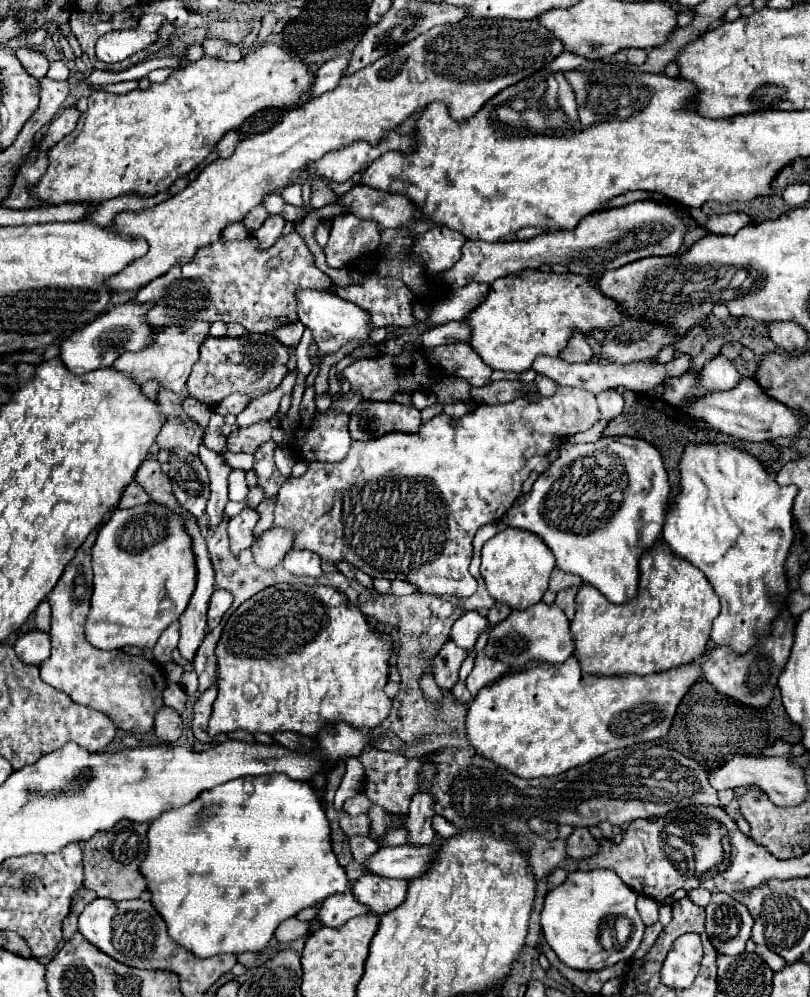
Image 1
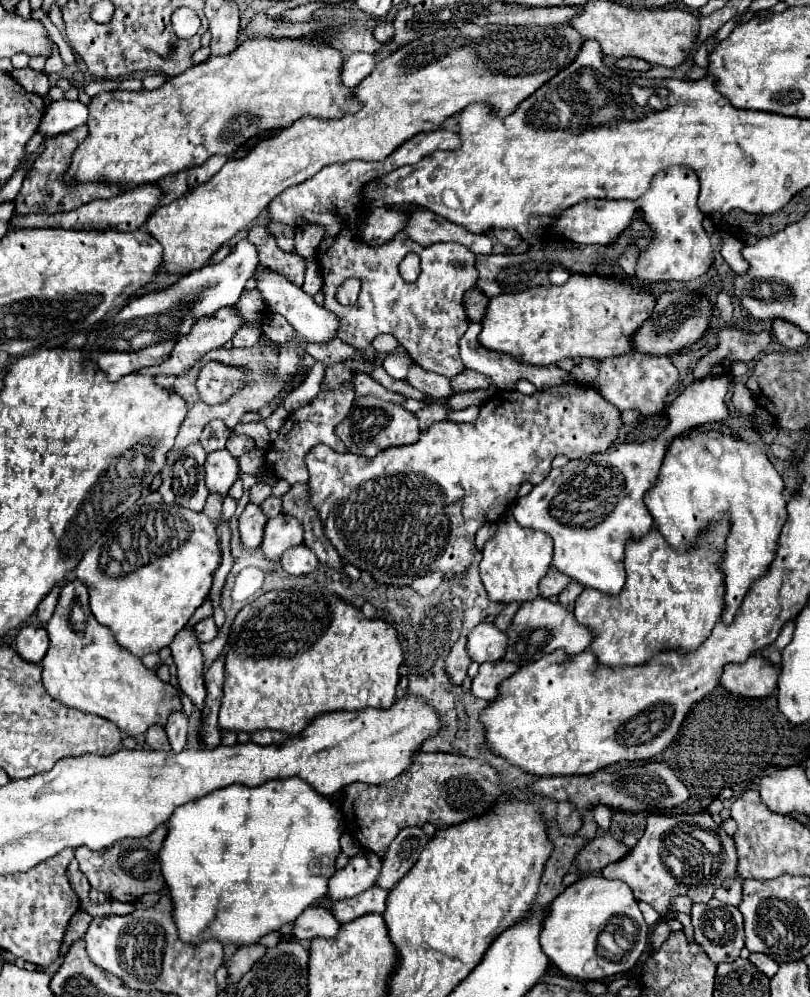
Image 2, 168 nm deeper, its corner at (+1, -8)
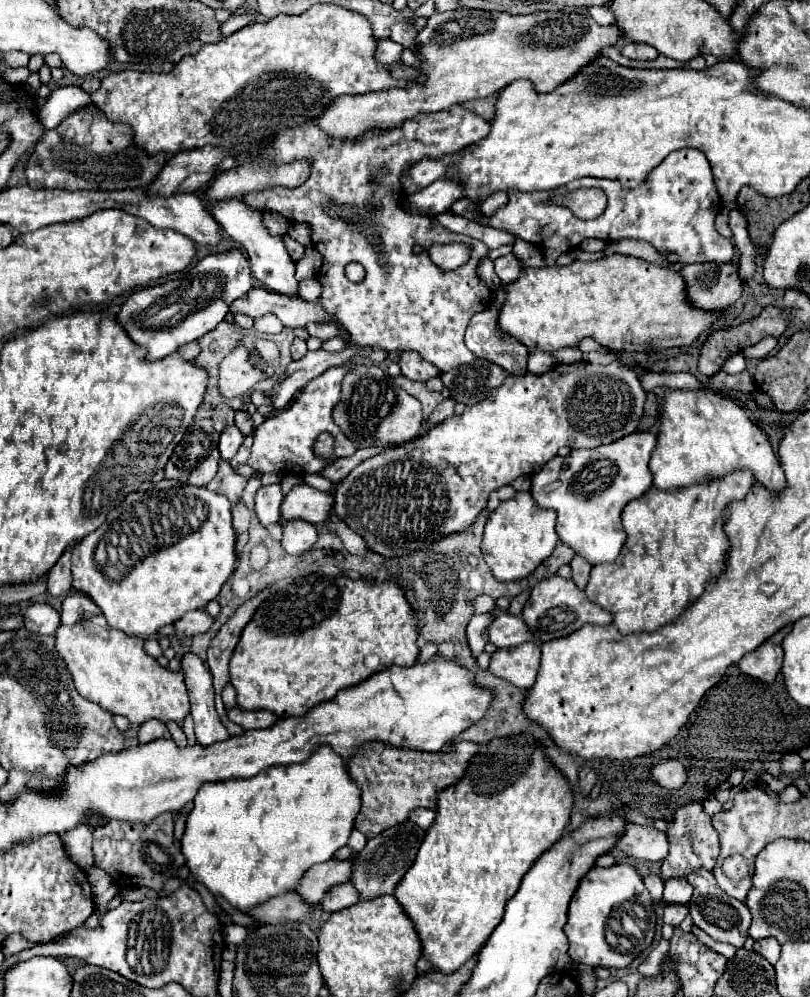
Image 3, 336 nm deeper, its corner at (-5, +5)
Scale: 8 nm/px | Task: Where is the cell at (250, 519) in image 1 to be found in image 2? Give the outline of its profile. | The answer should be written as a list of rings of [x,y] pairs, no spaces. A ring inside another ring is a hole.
[[[250,503],[242,515],[240,515],[240,539],[246,549],[256,549],[262,543],[264,525],[268,517],[262,513],[262,509],[254,503]]]

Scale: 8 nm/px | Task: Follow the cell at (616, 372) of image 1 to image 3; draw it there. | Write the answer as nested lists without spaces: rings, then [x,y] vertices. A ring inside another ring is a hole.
[[[488,306],[486,310],[472,316],[466,328],[468,350],[476,358],[498,364],[512,376],[526,374],[528,348],[510,334],[504,334],[496,326],[496,318],[498,318],[496,306]]]

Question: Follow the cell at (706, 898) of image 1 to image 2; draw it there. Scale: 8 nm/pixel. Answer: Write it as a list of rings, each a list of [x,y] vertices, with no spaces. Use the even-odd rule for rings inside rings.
[[[678,897],[678,899],[672,899],[670,903],[670,913],[690,913],[692,909],[692,901],[690,897]]]

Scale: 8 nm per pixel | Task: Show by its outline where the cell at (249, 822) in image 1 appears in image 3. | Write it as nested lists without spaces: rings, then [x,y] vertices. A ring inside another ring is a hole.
[[[324,746],[324,750],[312,754],[308,762],[272,766],[272,770],[262,770],[252,778],[202,784],[194,798],[194,808],[186,818],[180,846],[186,866],[198,884],[204,884],[212,896],[224,898],[232,908],[250,912],[272,896],[294,892],[308,868],[330,860],[334,852],[348,842],[358,810],[360,790],[352,786],[352,778],[348,778],[340,756],[330,746]]]

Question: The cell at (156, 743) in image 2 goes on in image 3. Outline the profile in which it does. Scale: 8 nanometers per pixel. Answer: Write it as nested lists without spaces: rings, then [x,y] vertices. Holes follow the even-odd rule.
[[[148,720],[140,726],[140,734],[138,734],[138,740],[140,742],[152,742],[156,738],[168,738],[168,728],[164,722],[160,720]]]

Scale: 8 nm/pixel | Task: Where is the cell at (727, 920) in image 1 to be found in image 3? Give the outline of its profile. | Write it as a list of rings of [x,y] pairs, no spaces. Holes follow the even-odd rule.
[[[708,870],[690,874],[688,882],[694,886],[692,902],[688,904],[694,924],[698,928],[702,928],[716,942],[726,942],[726,944],[732,944],[734,948],[742,948],[748,938],[748,926],[750,926],[750,910],[746,908],[746,904],[724,894],[724,890],[718,886],[714,874]]]

